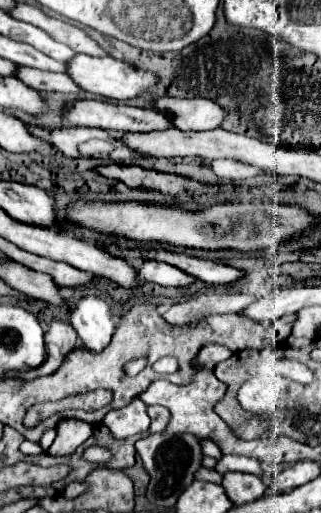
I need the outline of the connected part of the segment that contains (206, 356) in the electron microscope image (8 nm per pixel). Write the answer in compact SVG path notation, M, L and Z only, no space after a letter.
M211 343L199 351L196 362L208 369L213 369L219 361L229 359L231 355L233 355L233 351L229 351L227 347L221 347L217 343Z

